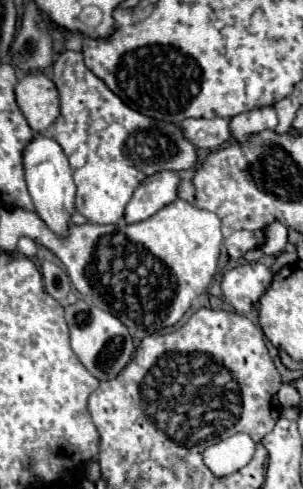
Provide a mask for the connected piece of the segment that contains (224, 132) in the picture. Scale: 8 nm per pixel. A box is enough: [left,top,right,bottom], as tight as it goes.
[182,118,232,148]

